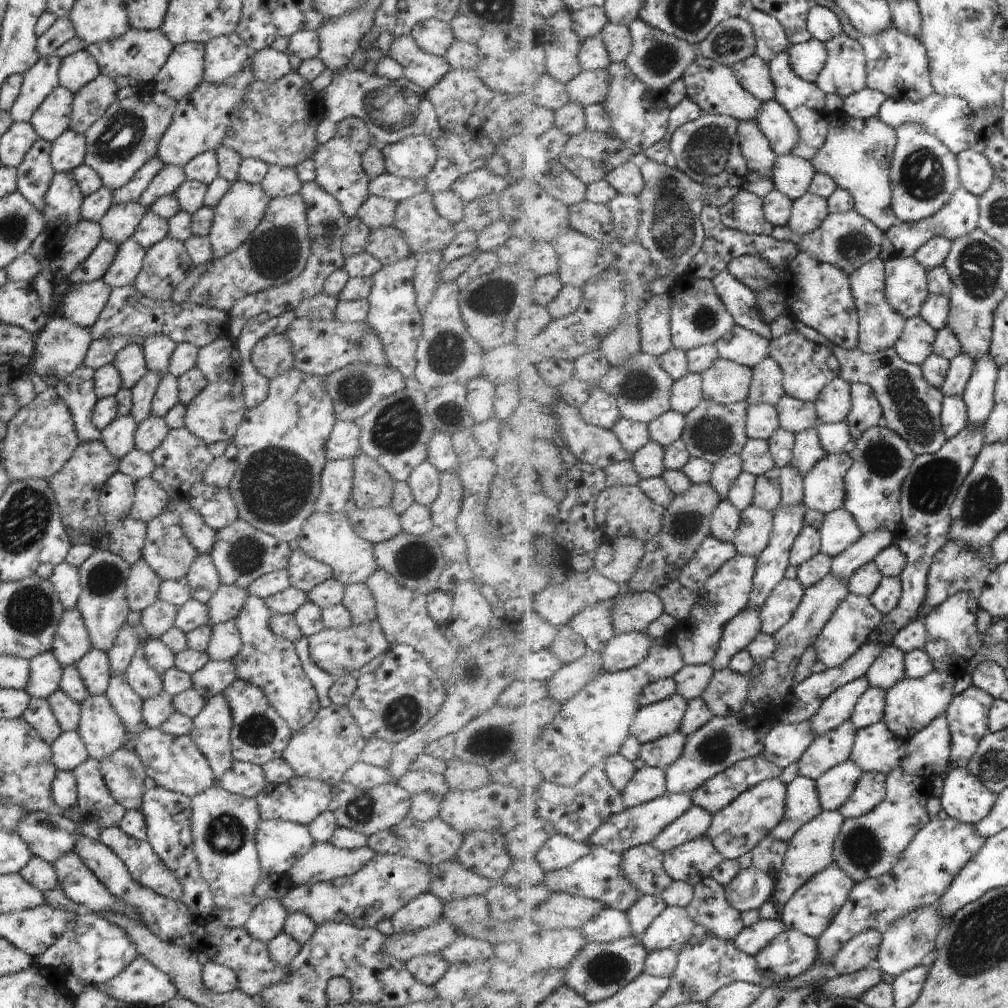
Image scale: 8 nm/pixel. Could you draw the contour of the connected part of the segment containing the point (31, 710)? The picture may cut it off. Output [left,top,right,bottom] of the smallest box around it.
[21,697,63,745]

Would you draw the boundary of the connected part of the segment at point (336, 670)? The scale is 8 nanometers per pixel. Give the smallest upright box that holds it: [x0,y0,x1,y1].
[307,620,390,678]

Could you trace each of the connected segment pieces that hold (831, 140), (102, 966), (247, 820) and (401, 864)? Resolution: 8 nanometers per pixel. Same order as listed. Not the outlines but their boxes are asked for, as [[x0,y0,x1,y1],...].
[[812,112,903,233],[33,911,137,988],[189,785,262,928],[280,854,430,929]]

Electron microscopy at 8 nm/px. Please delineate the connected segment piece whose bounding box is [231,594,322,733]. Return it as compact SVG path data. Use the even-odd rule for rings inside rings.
M248 595L235 618L242 639L242 648L238 656L234 656L231 661L234 663L237 678L262 688L274 710L295 733L312 722L322 706L319 705L318 695L302 668L301 660L295 651L295 644L275 635L268 626L271 613L265 599Z

